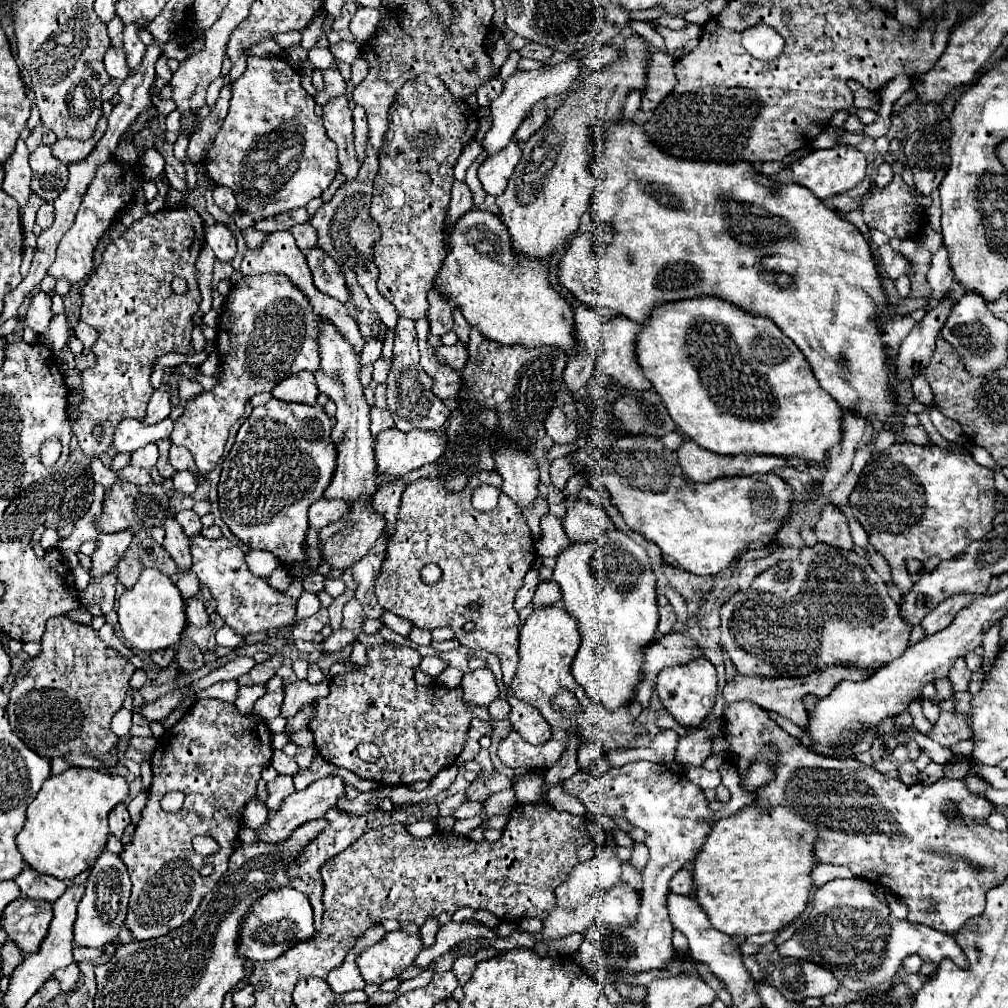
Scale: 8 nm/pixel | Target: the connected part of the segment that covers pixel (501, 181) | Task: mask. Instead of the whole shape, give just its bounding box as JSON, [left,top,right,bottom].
[478,141,522,197]

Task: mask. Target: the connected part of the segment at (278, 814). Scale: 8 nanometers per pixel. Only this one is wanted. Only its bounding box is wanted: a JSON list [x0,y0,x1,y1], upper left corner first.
[256,777,344,843]

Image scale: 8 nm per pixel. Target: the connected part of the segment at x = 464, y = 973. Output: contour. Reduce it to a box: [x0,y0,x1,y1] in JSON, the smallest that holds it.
[452,955,476,985]

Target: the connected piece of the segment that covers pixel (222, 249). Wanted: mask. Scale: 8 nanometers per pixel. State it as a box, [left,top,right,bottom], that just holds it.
[206,223,236,261]

